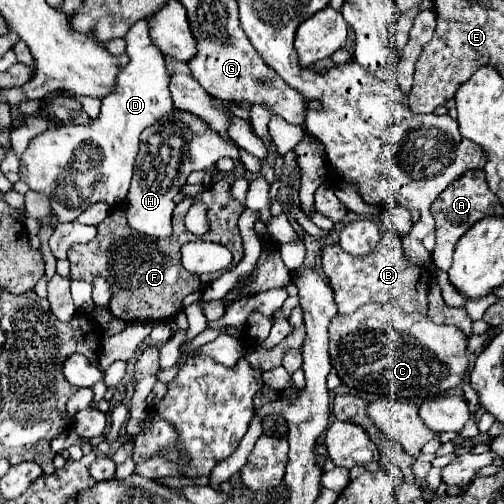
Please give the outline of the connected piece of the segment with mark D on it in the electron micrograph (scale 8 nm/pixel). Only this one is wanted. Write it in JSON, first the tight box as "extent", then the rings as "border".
{"extent":[20,21,176,227],"border":[[[148,21],[134,23],[124,41],[130,63],[118,73],[114,91],[102,99],[100,117],[86,125],[50,127],[42,135],[36,135],[22,153],[20,179],[32,191],[44,193],[52,203],[50,215],[42,219],[44,225],[58,227],[60,223],[74,221],[86,207],[98,201],[106,201],[108,205],[122,203],[130,187],[140,133],[146,127],[162,123],[162,119],[170,119],[176,109],[168,91],[170,75],[164,67],[164,57],[150,43]]]}

